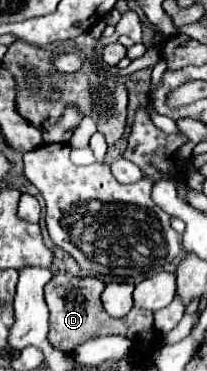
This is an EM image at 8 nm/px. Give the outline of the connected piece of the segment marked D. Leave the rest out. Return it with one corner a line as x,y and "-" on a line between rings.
57,271
45,287
45,301
49,307
49,343
59,351
75,351
81,343
109,333
131,335
137,343
153,339
153,311
133,307
133,315
113,319
101,305
103,281
97,277
73,277
71,273

